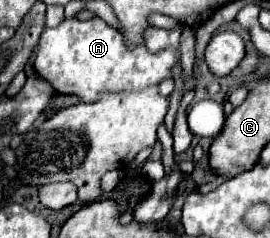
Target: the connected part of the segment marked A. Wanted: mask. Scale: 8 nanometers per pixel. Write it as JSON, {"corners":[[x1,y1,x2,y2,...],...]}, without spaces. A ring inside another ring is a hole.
{"corners":[[72,18,42,32,34,68,58,94,78,96,80,102,96,102,106,92,138,92,146,86,160,84,162,80,172,78,176,62,178,54,174,50,152,54,146,46,126,48,124,36,116,28,110,28,102,18,86,22]]}

